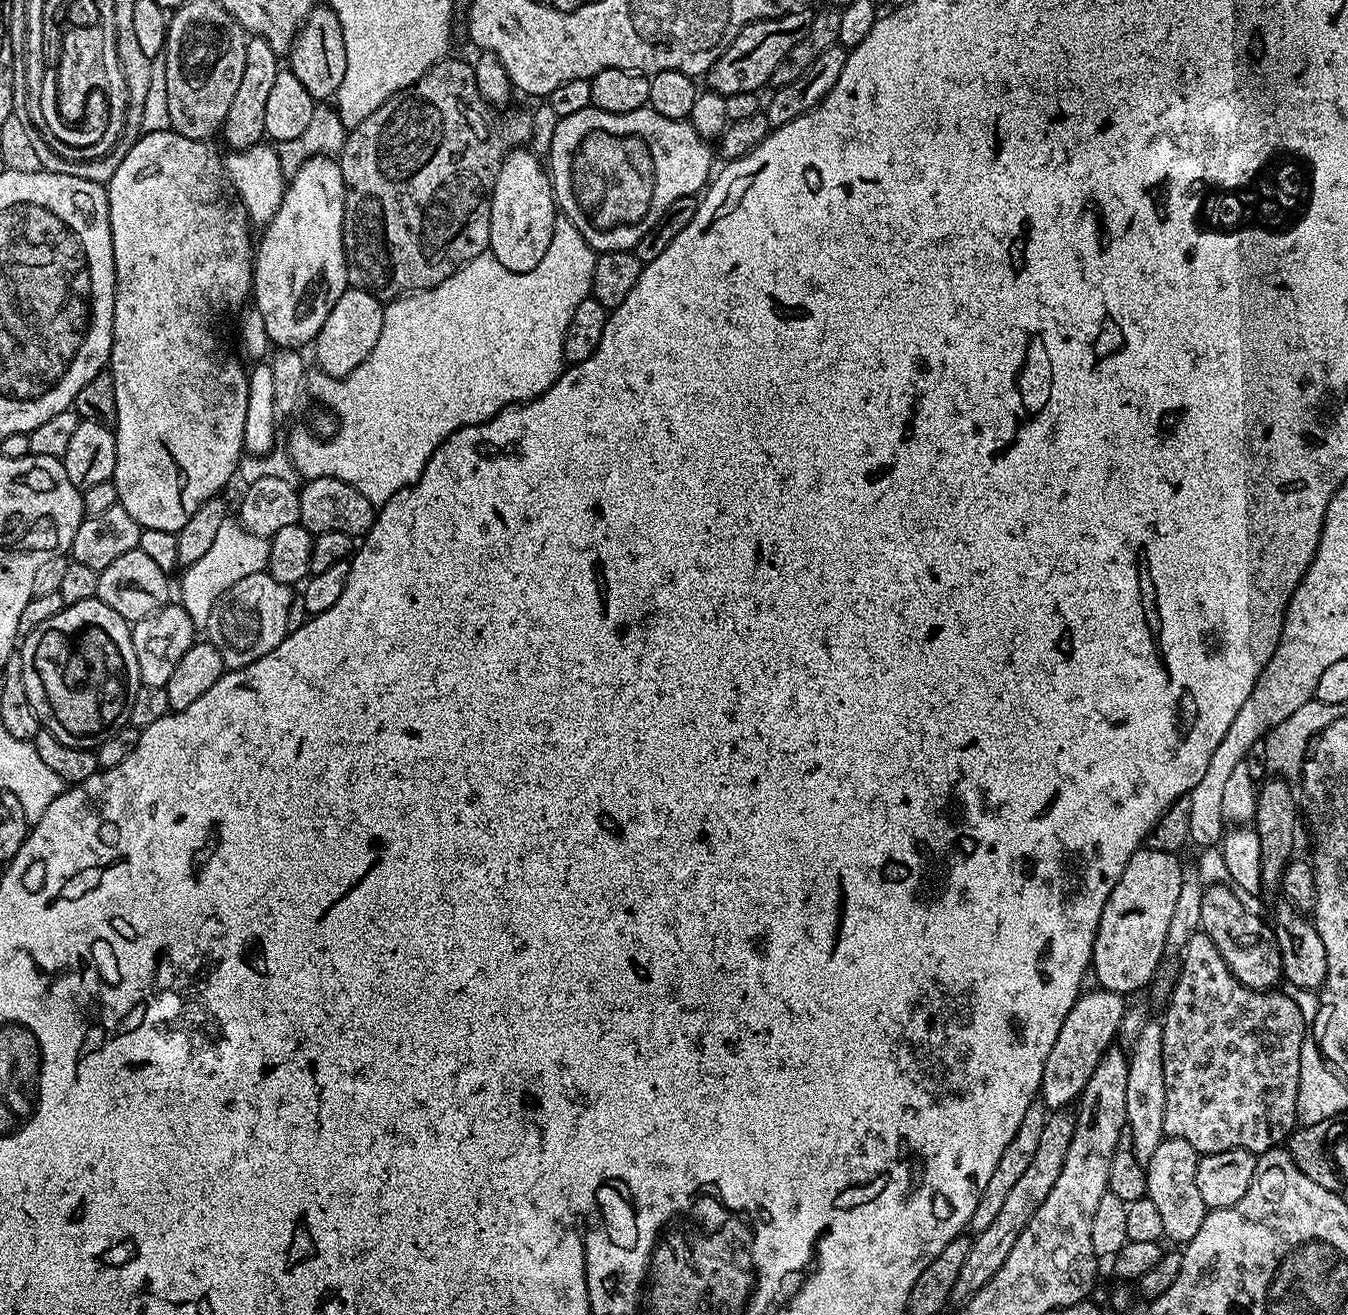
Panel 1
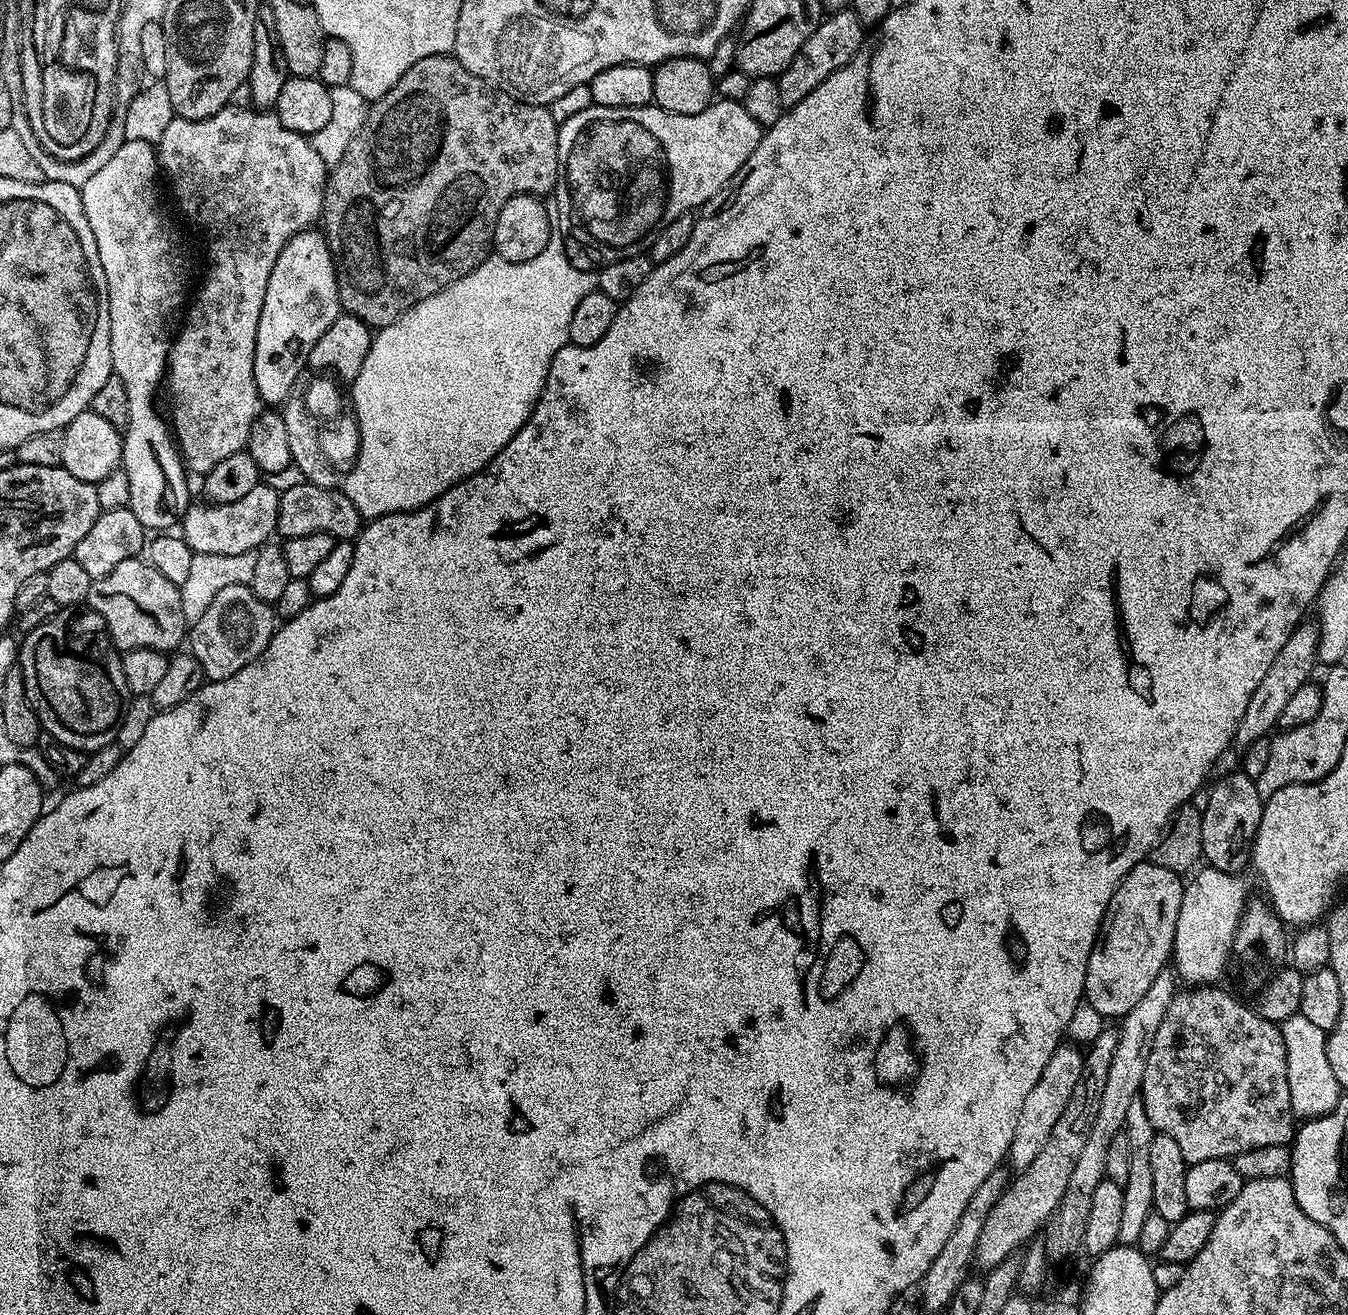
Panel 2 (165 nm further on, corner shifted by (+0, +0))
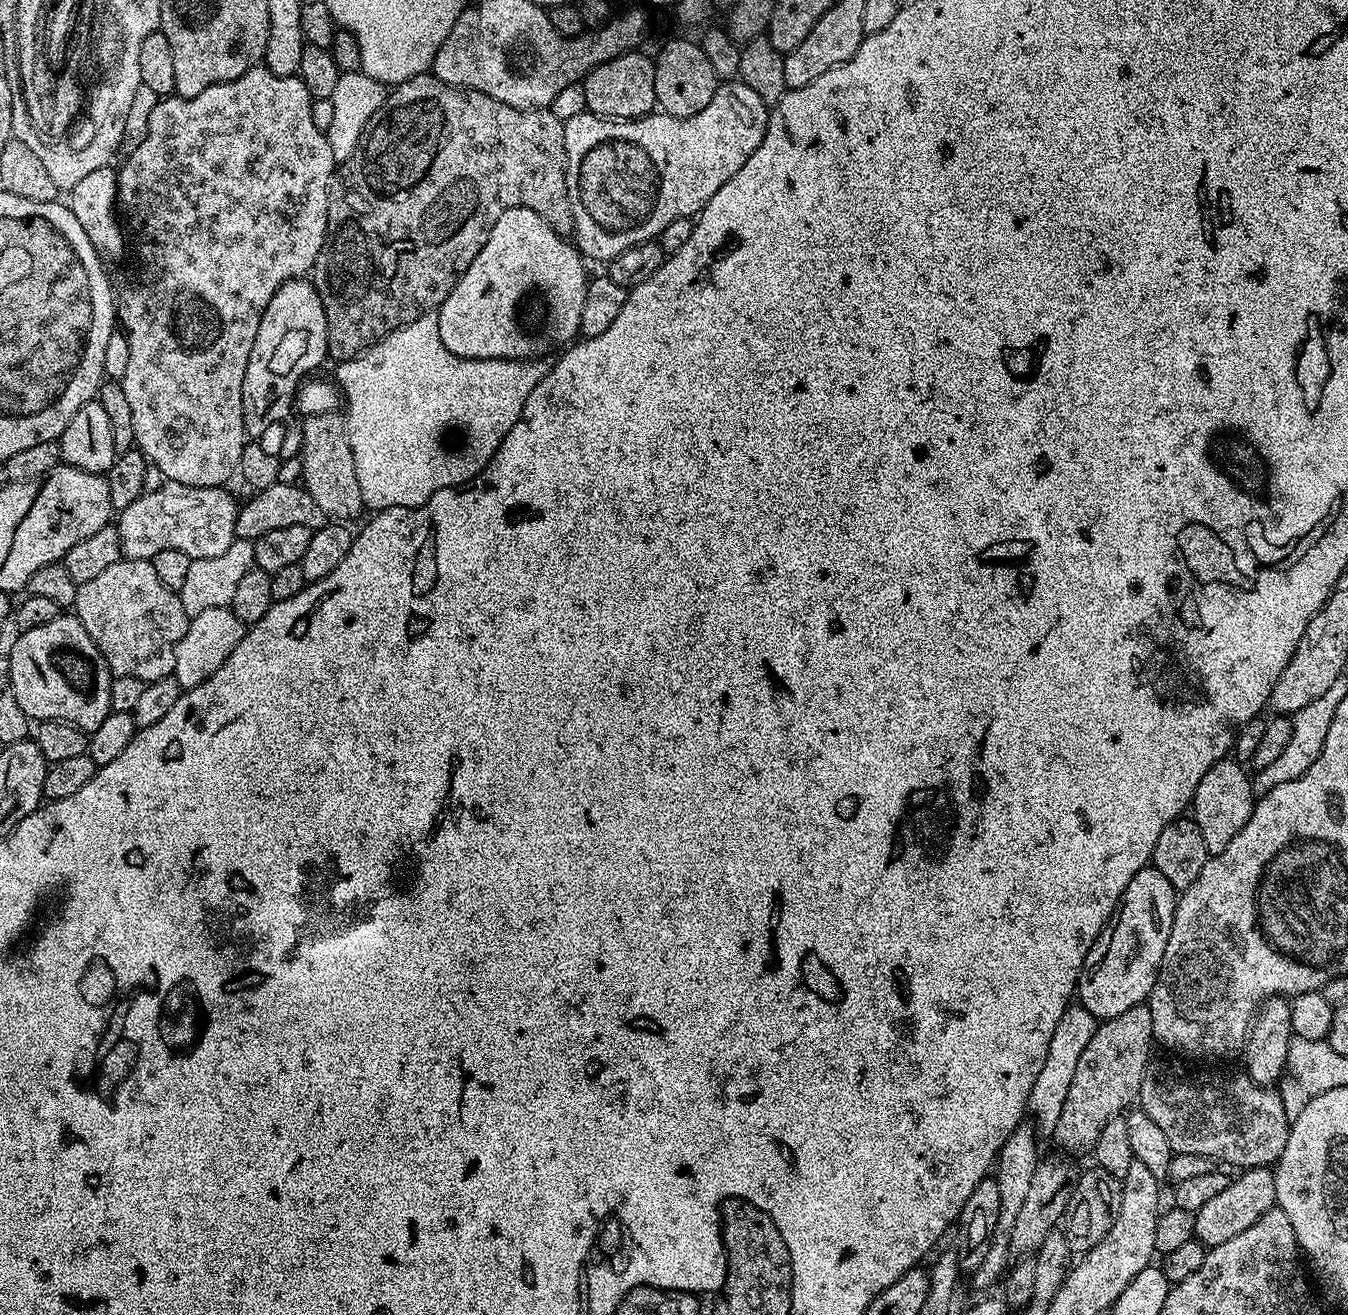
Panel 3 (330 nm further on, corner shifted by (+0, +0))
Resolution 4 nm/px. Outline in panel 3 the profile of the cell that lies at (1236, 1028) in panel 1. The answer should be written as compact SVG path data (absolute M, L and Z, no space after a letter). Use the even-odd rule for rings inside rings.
M1153 1063L1148 1073L1144 1075L1138 1104L1162 1129L1162 1134L1166 1134L1166 1142L1170 1142L1173 1153L1214 1156L1223 1163L1225 1160L1226 1163L1233 1164L1236 1170L1275 1165L1280 1159L1282 1150L1286 1150L1286 1138L1290 1127L1286 1106L1275 1087L1256 1084L1247 1074L1239 1075L1204 1076L1197 1084L1188 1084L1186 1073Z

